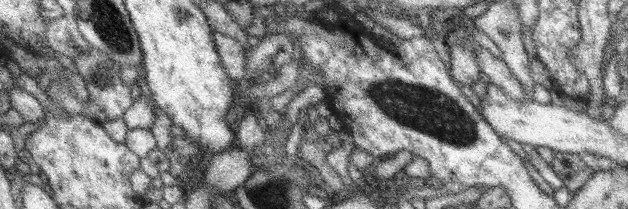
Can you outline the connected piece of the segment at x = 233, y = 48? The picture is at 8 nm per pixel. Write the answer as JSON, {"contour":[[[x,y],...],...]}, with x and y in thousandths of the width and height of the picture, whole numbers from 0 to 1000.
{"contour":[[[338,148],[341,239],[347,258],[354,325],[366,383],[385,383],[393,373],[390,340],[389,239],[390,220],[382,215],[376,191],[355,172]]]}

